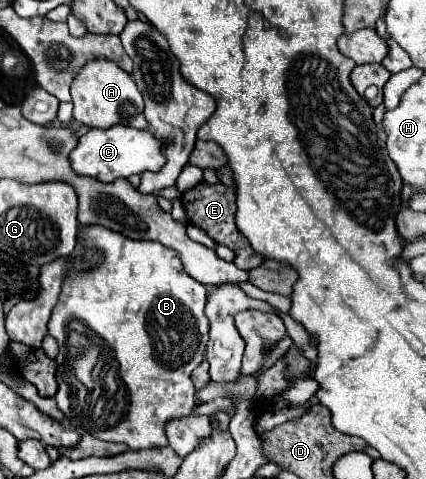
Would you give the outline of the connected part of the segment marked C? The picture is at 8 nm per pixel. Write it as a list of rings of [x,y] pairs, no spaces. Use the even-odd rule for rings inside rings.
[[[117,124],[109,130],[91,128],[87,134],[79,138],[77,146],[69,154],[69,160],[71,160],[71,168],[79,176],[91,176],[105,184],[117,178],[127,178],[131,174],[159,170],[165,162],[165,158],[161,156],[161,142],[157,142],[149,130],[137,130],[123,124]]]

